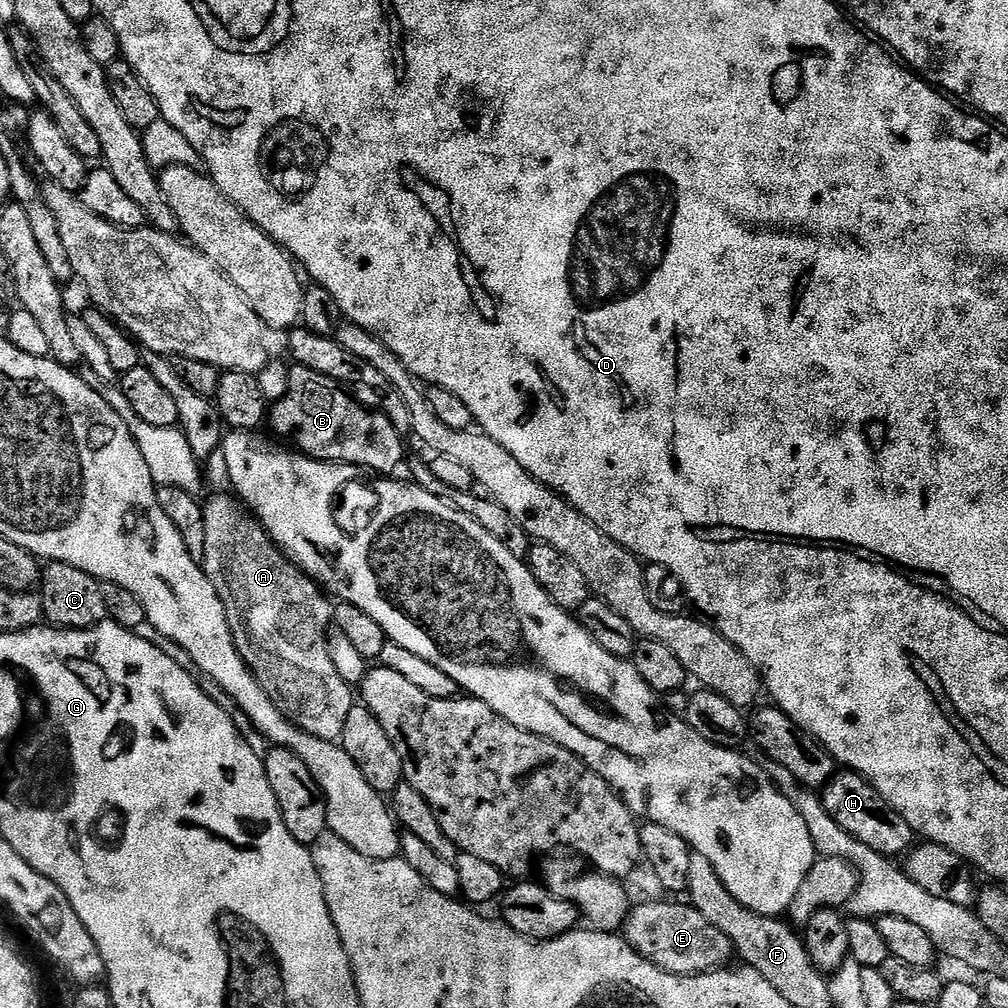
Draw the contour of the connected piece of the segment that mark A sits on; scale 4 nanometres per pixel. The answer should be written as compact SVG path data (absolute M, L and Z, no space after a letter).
M227 495L228 496L212 496L209 500L205 499L203 501L204 517L206 518L206 550L204 551L202 567L206 578L210 578L210 582L218 594L218 598L222 598L228 625L232 631L234 646L252 672L252 677L259 682L262 686L262 690L266 690L266 694L272 699L274 706L291 724L298 725L306 734L310 734L319 740L339 741L340 735L342 734L342 726L346 726L346 714L350 714L350 710L354 706L354 688L353 685L346 683L345 680L341 678L338 674L338 670L334 670L334 661L330 659L328 634L326 630L333 627L334 624L333 601L325 595L321 585L317 584L311 576L307 576L298 565L292 563L292 561L280 551L280 547L268 537L268 531L260 525L259 520L244 507L243 503L241 503L235 495Z

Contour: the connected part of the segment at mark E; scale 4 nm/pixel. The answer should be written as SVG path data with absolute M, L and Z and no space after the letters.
M648 900L631 909L628 913L628 920L622 929L624 941L637 952L642 958L649 960L654 966L666 970L675 976L701 976L707 972L715 972L723 969L728 959L733 959L734 949L730 938L718 930L718 926L706 922L702 914L693 908L691 903L671 904L668 900Z

